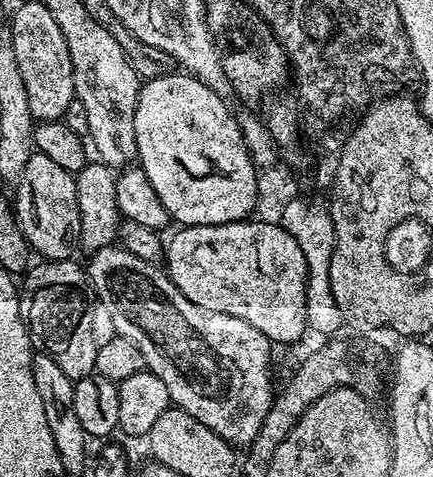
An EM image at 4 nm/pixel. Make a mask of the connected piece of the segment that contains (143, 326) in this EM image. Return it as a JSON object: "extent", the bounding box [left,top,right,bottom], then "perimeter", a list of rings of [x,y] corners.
{"extent":[85,247,273,447],"perimeter":[[[112,247],[99,249],[90,254],[85,268],[91,281],[91,288],[98,304],[109,309],[118,336],[137,343],[141,355],[145,355],[145,363],[157,379],[169,387],[171,404],[174,408],[183,409],[197,423],[205,423],[209,431],[221,435],[231,445],[246,447],[257,439],[257,431],[261,431],[261,423],[265,423],[265,415],[269,415],[269,407],[273,400],[271,389],[271,349],[273,343],[257,327],[245,323],[245,319],[233,319],[233,315],[221,315],[213,311],[205,311],[197,303],[189,303],[185,295],[171,282],[170,277],[158,264],[137,259],[127,249]]]}

